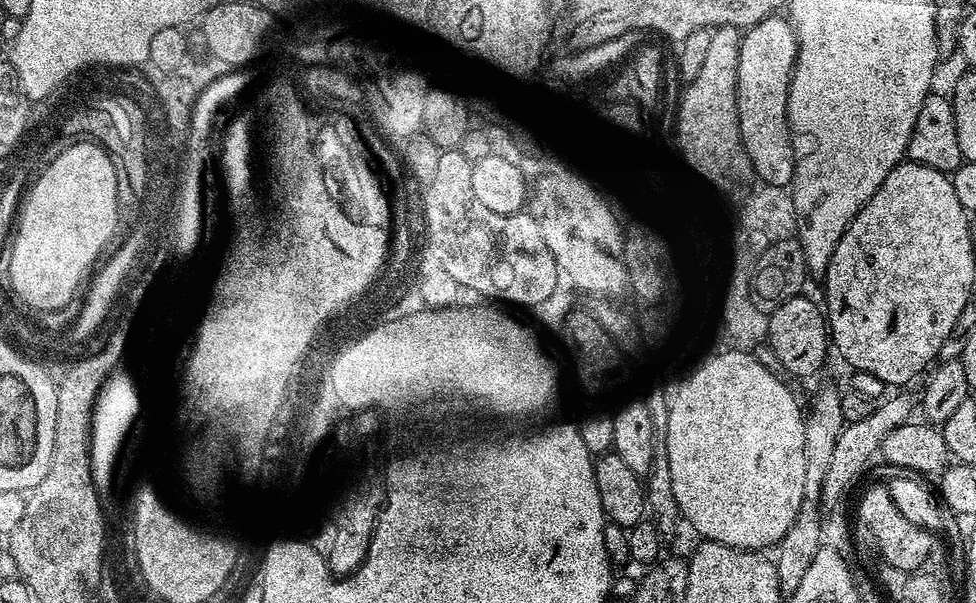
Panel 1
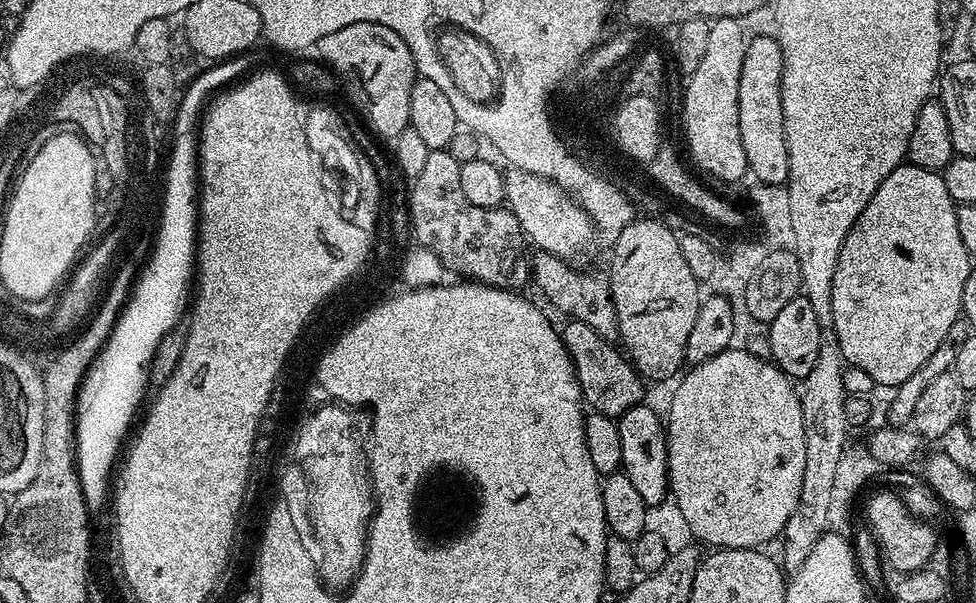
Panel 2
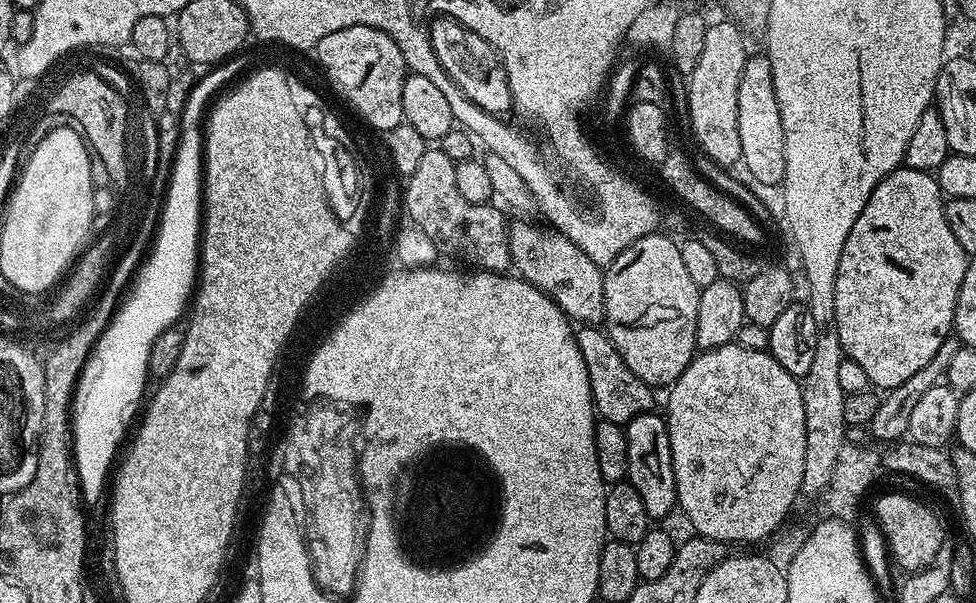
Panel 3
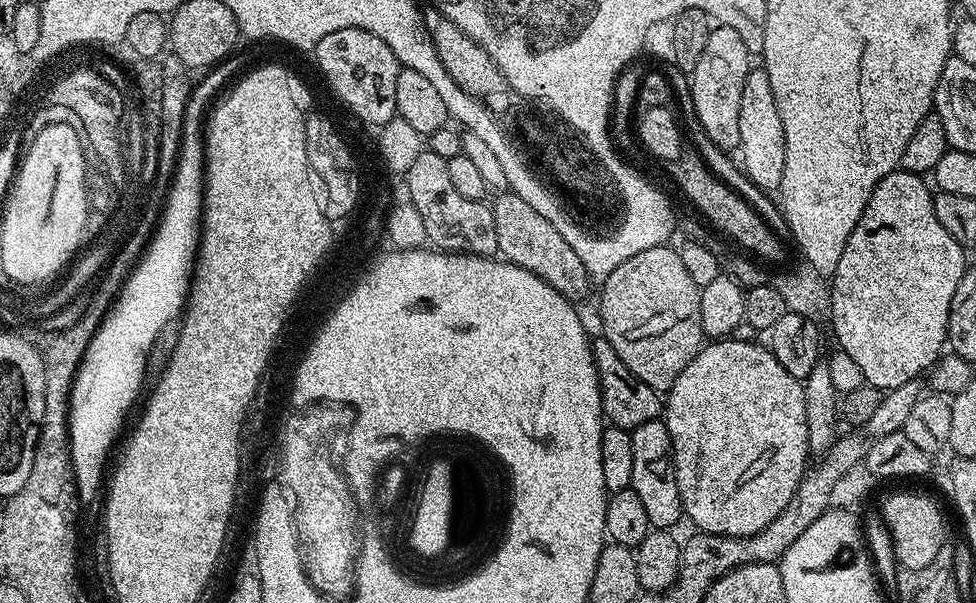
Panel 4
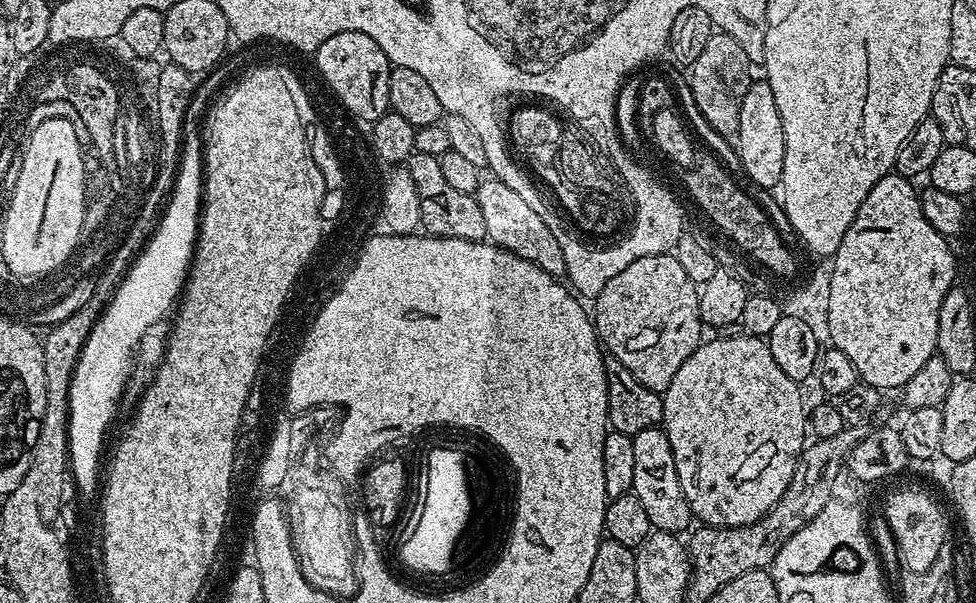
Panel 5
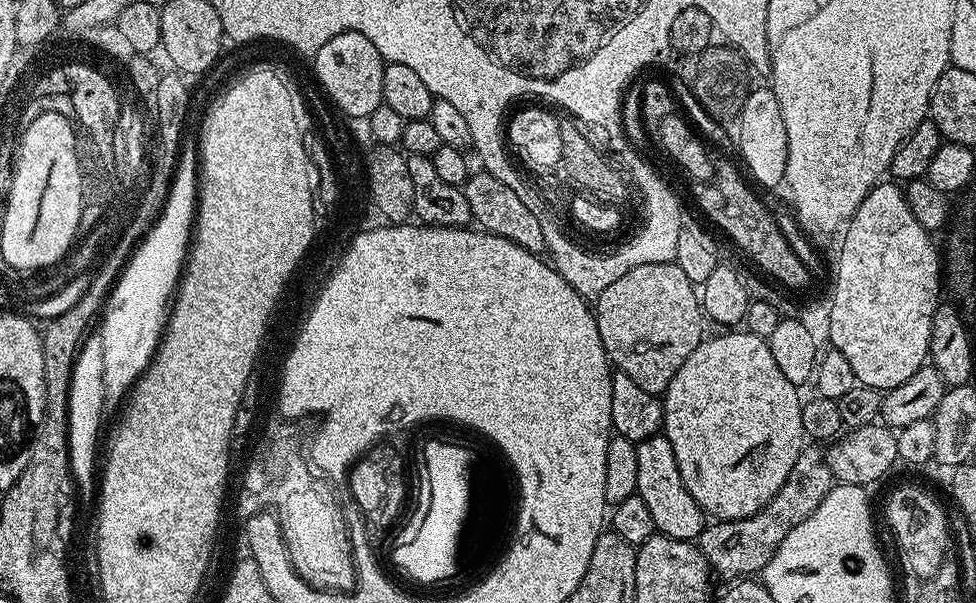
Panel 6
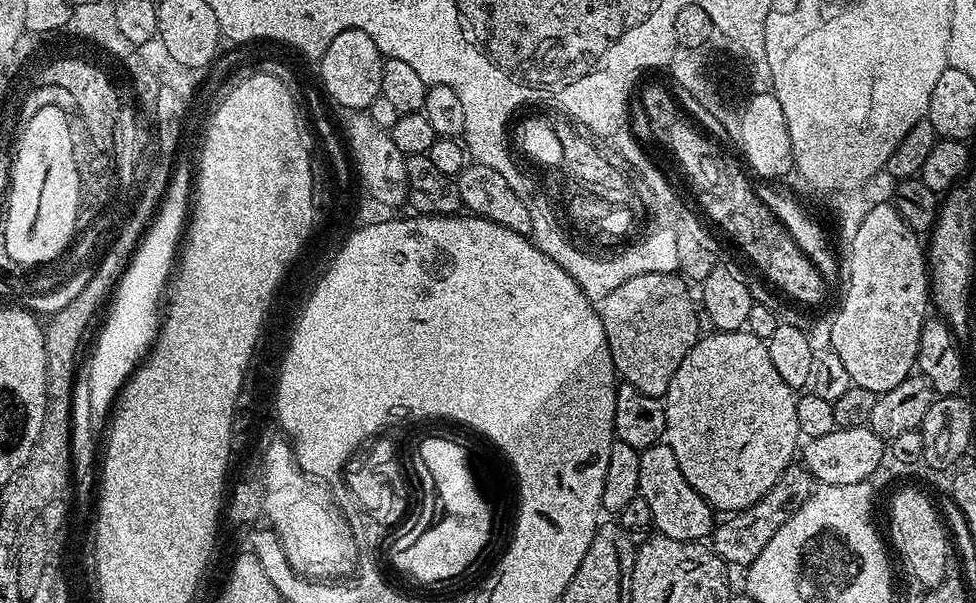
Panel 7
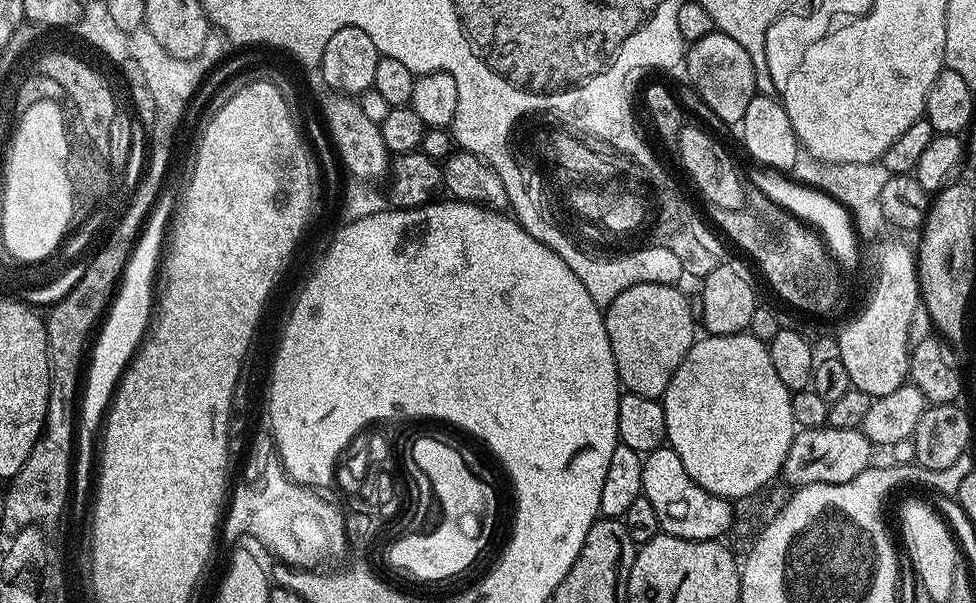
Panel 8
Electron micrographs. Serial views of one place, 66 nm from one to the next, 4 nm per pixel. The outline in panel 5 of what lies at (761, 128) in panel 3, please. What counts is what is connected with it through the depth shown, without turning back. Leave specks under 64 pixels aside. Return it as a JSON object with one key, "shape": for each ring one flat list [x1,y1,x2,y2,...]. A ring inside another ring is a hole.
{"shape":[[754,82,742,98,742,115,738,118,738,130,734,147,739,156,739,167,756,183,757,189,772,190,782,178,782,158,786,158,786,138,782,138,782,118,774,102,774,90,766,82]]}

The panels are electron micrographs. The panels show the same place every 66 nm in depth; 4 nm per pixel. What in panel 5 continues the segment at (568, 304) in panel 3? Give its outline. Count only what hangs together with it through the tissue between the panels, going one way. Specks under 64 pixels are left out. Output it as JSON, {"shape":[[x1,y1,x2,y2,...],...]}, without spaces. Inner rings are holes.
{"shape":[[495,178,481,179,474,195,486,221,486,237,491,243,526,262,534,262,534,266,546,270,551,276,560,278,565,275,562,248,554,234,550,234,550,226,546,226,542,217,518,193,510,190,506,182]]}

